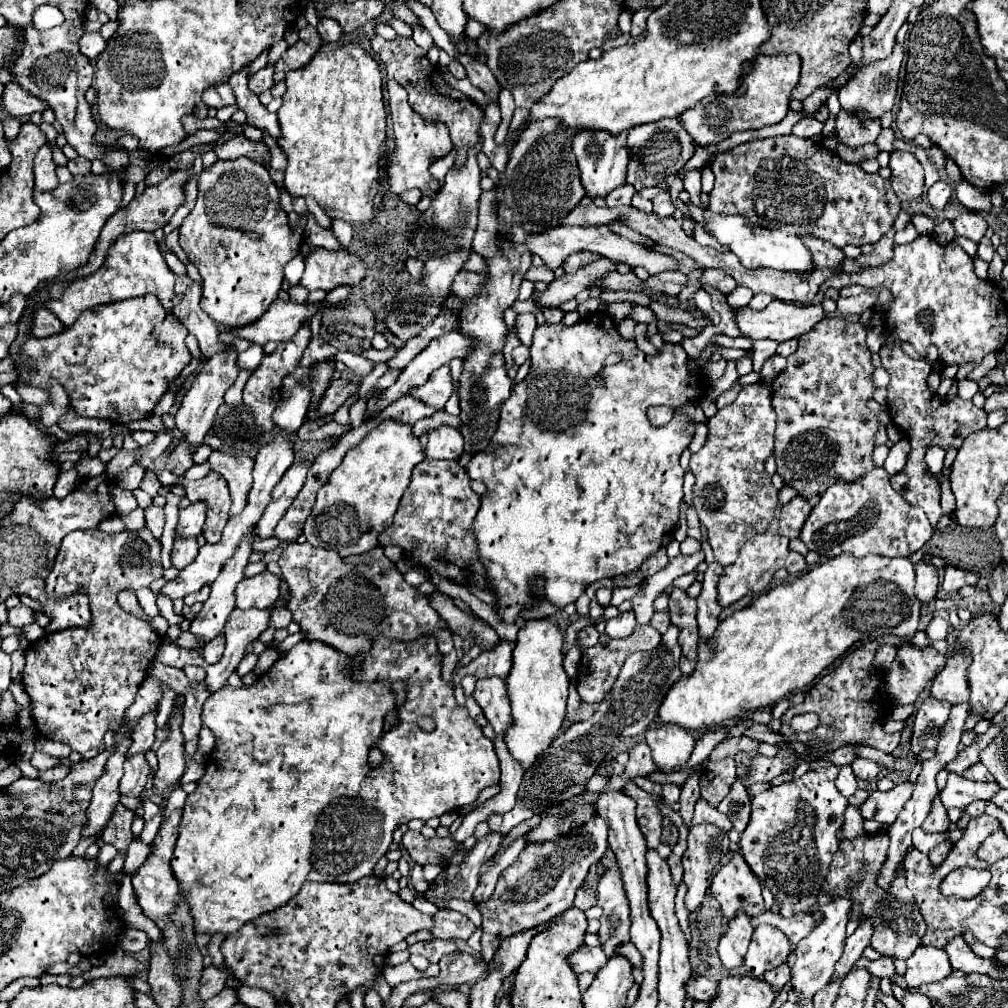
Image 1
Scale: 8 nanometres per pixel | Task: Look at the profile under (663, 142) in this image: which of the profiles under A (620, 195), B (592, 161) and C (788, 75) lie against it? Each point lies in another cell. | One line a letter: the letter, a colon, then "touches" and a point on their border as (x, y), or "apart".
A: touches (632, 186)
B: touches (628, 157)
C: touches (685, 129)

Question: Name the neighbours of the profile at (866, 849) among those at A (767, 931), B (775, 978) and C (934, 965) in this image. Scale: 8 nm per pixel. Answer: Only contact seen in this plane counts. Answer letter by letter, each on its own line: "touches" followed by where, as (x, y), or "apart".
A: apart
B: apart
C: touches (914, 951)

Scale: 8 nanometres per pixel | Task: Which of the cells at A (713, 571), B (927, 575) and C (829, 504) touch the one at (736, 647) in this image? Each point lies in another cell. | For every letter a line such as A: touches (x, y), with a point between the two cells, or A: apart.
A: touches (713, 634)
B: touches (914, 587)
C: touches (865, 556)

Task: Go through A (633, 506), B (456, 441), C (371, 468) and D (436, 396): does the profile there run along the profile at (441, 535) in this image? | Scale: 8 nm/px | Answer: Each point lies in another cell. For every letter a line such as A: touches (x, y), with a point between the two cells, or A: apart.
A: touches (471, 528)
B: touches (441, 458)
C: touches (400, 501)
D: apart

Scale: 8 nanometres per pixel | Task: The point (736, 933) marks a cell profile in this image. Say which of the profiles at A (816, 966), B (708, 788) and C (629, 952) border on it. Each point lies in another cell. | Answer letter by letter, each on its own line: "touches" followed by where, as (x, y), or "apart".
A: apart
B: apart
C: apart

